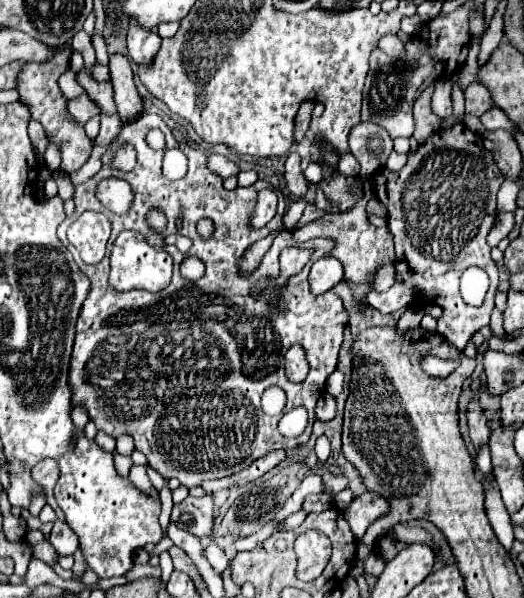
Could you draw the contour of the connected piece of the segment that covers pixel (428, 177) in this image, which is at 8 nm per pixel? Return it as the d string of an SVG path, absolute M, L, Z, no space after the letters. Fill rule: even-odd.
M456 123L450 129L436 131L416 151L408 153L408 163L400 171L390 171L386 167L376 169L372 173L372 181L376 197L388 209L388 227L394 235L394 245L396 245L396 285L384 293L376 291L368 293L366 301L382 313L392 313L396 309L414 305L416 303L414 295L424 295L422 297L424 303L434 303L444 309L442 317L438 319L438 333L446 337L448 343L456 345L462 351L466 343L472 339L472 335L490 323L490 315L494 309L494 293L498 287L498 271L490 257L490 245L486 241L486 235L496 221L496 193L504 181L504 175L500 173L494 155L482 145L482 137L478 133L472 133L464 123ZM440 233L450 233L450 237L446 235L440 243ZM404 265L408 265L410 269L406 277L404 277ZM472 265L482 267L490 277L490 289L486 293L482 307L466 305L460 295L460 277Z

